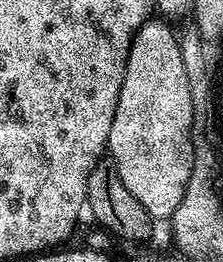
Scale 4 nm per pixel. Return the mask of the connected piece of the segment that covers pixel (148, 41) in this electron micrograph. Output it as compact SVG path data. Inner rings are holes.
M150 18L131 42L127 70L123 86L119 90L119 102L115 106L115 122L111 122L107 149L108 159L117 167L123 186L131 190L135 202L139 202L139 206L143 206L143 210L147 210L147 214L154 218L172 217L179 202L183 202L183 190L187 190L187 182L193 169L191 86L187 82L187 70L183 70L183 54L178 33L173 33L168 26L170 27L164 19Z

